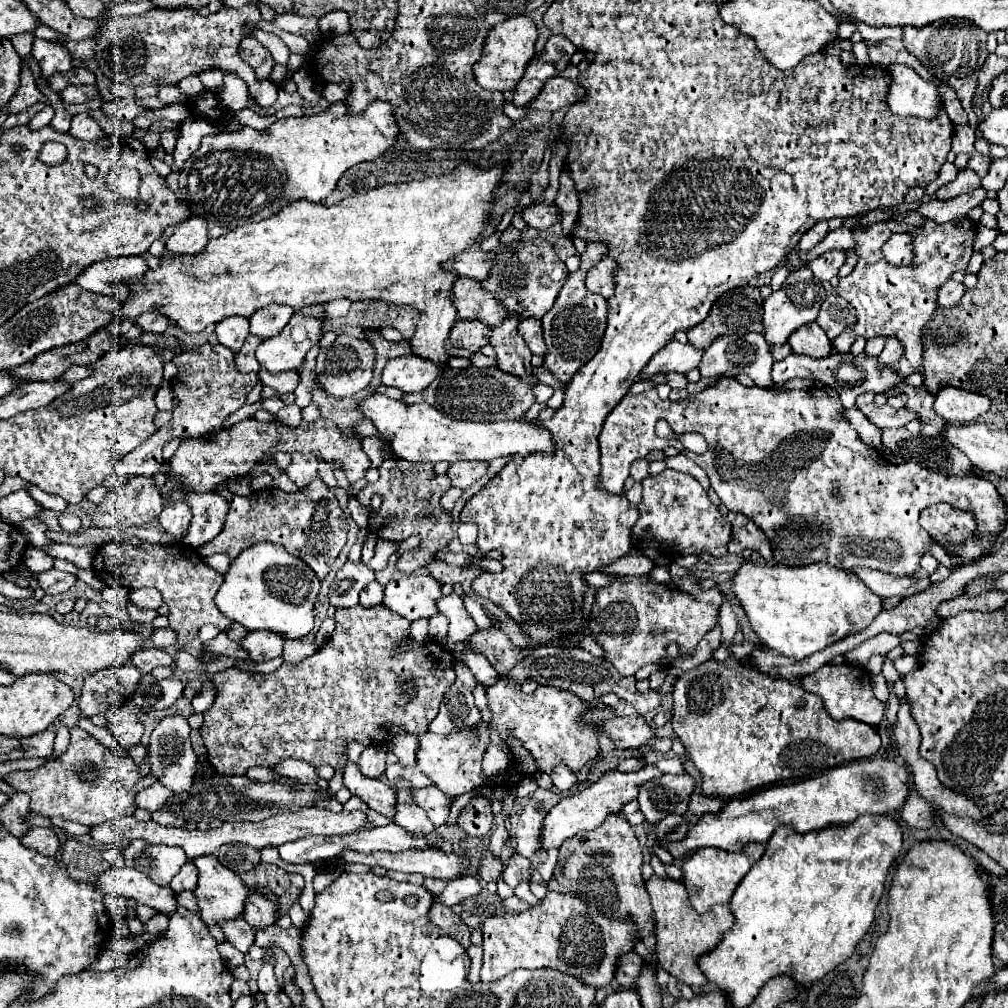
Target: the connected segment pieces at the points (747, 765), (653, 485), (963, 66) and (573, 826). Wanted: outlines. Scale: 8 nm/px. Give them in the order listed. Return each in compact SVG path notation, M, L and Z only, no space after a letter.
M732 651L726 661L710 659L680 675L678 683L674 685L672 699L671 723L674 733L684 743L688 757L704 777L702 793L710 797L738 797L762 785L774 785L790 777L794 783L798 783L840 763L872 757L880 749L880 735L874 727L854 719L830 719L820 697L796 687L796 683L778 681L756 669L746 669L746 665L742 665Z
M666 469L660 475L648 475L642 481L644 493L638 503L640 517L632 527L634 547L650 547L654 551L670 549L670 555L710 553L712 557L726 555L730 541L730 521L708 499L702 485L688 473Z
M946 19L946 21L934 21L926 27L904 27L904 49L910 51L932 75L936 75L942 81L948 81L948 85L956 91L964 111L968 113L968 123L976 133L975 148L983 155L991 158L991 145L980 136L978 131L978 117L972 107L972 95L976 89L976 79L978 71L982 69L982 63L988 55L986 49L986 33L976 27L970 21L962 19Z
M646 765L644 769L636 771L636 773L620 773L620 771L606 771L596 783L588 785L582 791L576 791L568 797L564 797L558 805L554 805L554 809L550 809L550 813L544 817L542 823L542 831L540 831L540 851L548 851L554 847L560 847L566 839L574 837L580 831L592 831L596 829L608 813L616 813L620 811L628 801L636 799L638 795L638 785L646 783L654 777L660 777L662 773L654 767L654 765Z

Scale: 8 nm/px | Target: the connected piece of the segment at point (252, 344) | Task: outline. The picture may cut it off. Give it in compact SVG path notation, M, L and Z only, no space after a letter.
M248 335L244 347L236 353L236 365L238 365L238 369L242 369L242 373L248 373L248 371L254 371L254 373L256 373L256 371L260 369L258 361L256 361L256 357L254 357L254 351L256 351L256 347L258 347L262 341L264 341L264 339L258 337L258 335Z

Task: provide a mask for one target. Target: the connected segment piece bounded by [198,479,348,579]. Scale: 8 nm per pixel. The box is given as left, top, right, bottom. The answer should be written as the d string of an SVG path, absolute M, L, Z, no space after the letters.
M320 479L312 481L306 489L298 493L286 493L278 487L272 487L254 491L248 497L228 495L228 501L230 513L226 525L218 537L198 549L202 557L226 553L230 559L234 559L254 543L272 541L284 545L290 553L304 559L314 569L318 579L324 579L346 543L348 523L344 519L344 513L334 493Z

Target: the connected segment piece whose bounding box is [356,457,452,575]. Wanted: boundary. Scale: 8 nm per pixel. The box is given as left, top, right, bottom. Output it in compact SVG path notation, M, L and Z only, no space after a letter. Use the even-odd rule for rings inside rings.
M388 457L380 465L380 479L374 485L366 485L358 495L358 503L370 509L368 531L376 535L376 539L386 541L404 541L412 535L420 537L420 549L408 551L396 561L396 569L404 575L414 573L424 567L430 557L438 551L438 547L450 543L452 539L452 515L440 509L440 497L450 489L450 479L446 475L436 475L434 465L430 463L410 463L398 457ZM374 495L382 497L380 509L372 509L370 499Z

